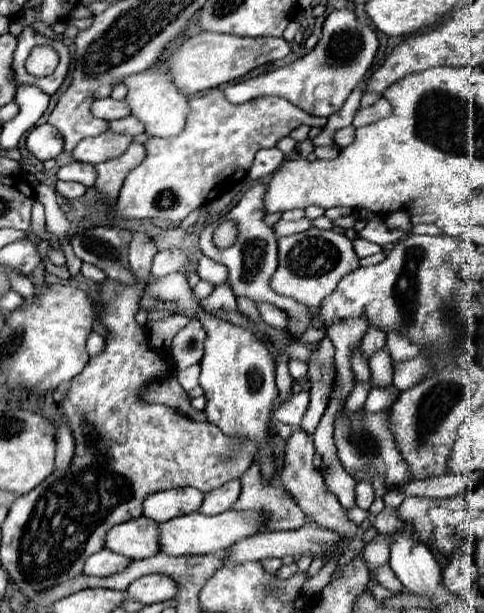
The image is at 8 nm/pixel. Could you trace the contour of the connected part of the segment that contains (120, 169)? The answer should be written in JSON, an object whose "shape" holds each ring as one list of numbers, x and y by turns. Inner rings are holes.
{"shape":[[132,143,124,155,96,165,96,189,110,201,114,201,118,197,118,191,126,179,126,175,144,161,146,157,146,149,142,143]]}

